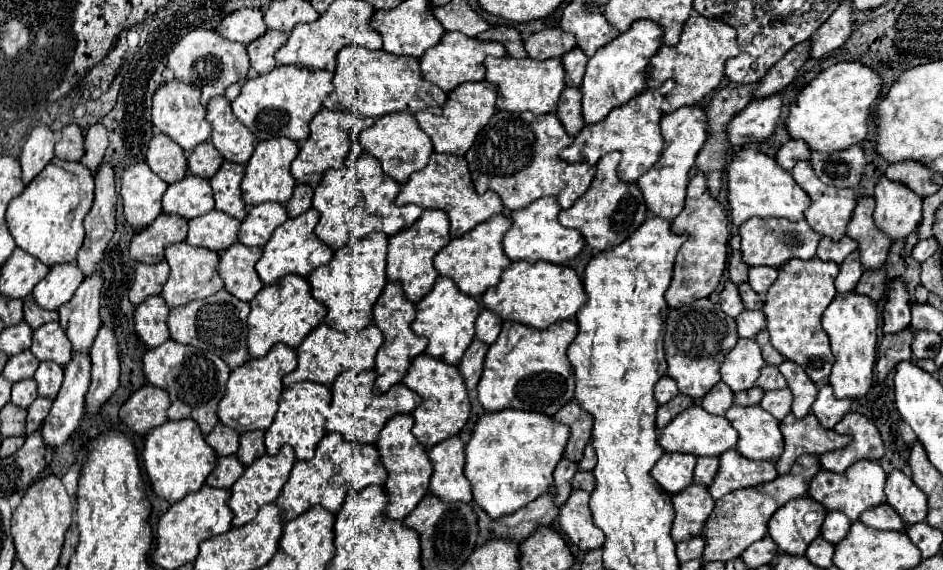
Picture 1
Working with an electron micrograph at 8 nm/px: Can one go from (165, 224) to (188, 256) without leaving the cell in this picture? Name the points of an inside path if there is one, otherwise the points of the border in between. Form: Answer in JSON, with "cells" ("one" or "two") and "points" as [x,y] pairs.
{"cells":"two","points":[[164,260],[165,248],[168,245],[173,245],[174,243],[182,243],[182,241],[186,240]]}

